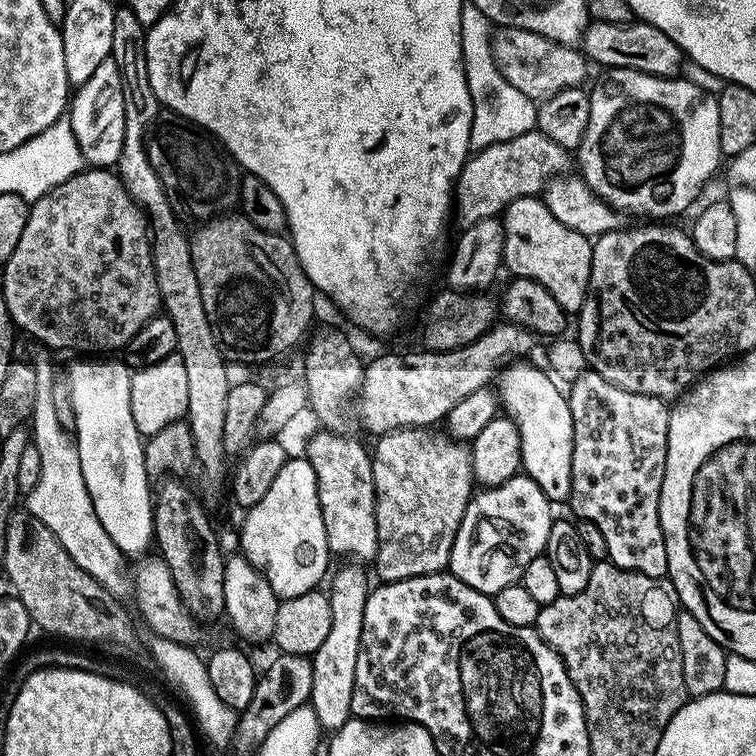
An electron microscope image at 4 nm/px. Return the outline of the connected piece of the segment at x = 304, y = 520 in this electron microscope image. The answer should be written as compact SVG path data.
M289 458L282 470L278 470L278 478L274 478L270 491L262 497L262 502L247 509L243 516L239 551L250 566L264 576L280 600L298 598L298 594L306 594L321 587L320 579L328 568L330 553L326 542L326 526L322 522L322 510L318 502L318 478L314 478L314 466L310 466L306 458Z

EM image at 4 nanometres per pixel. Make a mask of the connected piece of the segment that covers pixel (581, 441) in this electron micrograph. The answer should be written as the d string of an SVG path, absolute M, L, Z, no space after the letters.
M585 370L567 389L566 395L574 422L571 515L594 522L594 526L602 530L611 563L647 577L663 579L668 573L668 559L660 525L660 491L668 453L669 405L653 396L622 390L622 386L606 382L606 378L591 370Z

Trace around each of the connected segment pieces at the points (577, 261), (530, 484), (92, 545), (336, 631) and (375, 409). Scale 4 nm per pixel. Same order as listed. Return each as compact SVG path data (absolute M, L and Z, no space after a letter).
M534 196L518 198L514 202L510 202L510 206L502 213L502 219L504 222L503 267L507 271L509 268L513 277L525 276L546 286L546 290L550 290L550 294L554 294L554 298L558 298L558 302L565 312L579 313L588 293L593 241L587 236L570 230L570 226L558 222L558 218L554 218L554 214L550 214L550 210L544 205L543 199Z
M517 474L493 488L477 491L466 506L466 514L458 526L454 546L450 550L448 568L451 575L457 576L466 586L494 597L503 587L517 583L523 577L526 566L534 562L548 546L550 526L554 519L553 505L548 495L529 476Z
M40 368L40 396L34 397L30 443L42 457L42 474L38 474L38 486L26 493L26 509L53 531L70 558L110 594L119 598L124 598L127 592L129 595L130 576L127 571L124 573L126 557L110 542L110 534L102 530L102 522L94 514L94 502L90 502L86 478L82 478L82 462L73 433L58 422L53 396L48 396L48 368Z
M350 562L334 576L328 588L331 624L329 635L311 656L314 686L310 686L310 706L318 718L321 729L331 734L353 719L350 698L354 698L354 673L357 670L358 646L361 644L362 617L370 583L361 565Z
M507 322L497 323L485 336L478 338L472 344L455 348L449 352L388 352L385 356L376 356L367 361L360 395L354 401L354 412L361 424L368 432L383 434L393 432L399 428L427 428L439 425L462 398L470 398L479 388L487 388L493 383L494 377L505 366L519 361L532 348L533 333L516 324Z

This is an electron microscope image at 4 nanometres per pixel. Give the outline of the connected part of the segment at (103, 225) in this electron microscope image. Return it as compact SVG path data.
M89 167L81 170L74 178L62 182L54 190L50 190L45 196L31 201L26 218L26 226L22 230L22 238L18 238L18 246L14 254L2 266L4 272L4 292L2 298L8 307L8 315L11 316L13 325L20 328L28 336L33 336L37 345L44 345L49 350L56 348L69 348L76 354L112 354L115 350L122 350L150 322L162 308L162 297L156 281L156 271L152 265L152 241L150 239L150 221L140 205L130 198L126 186L115 171L106 168Z

